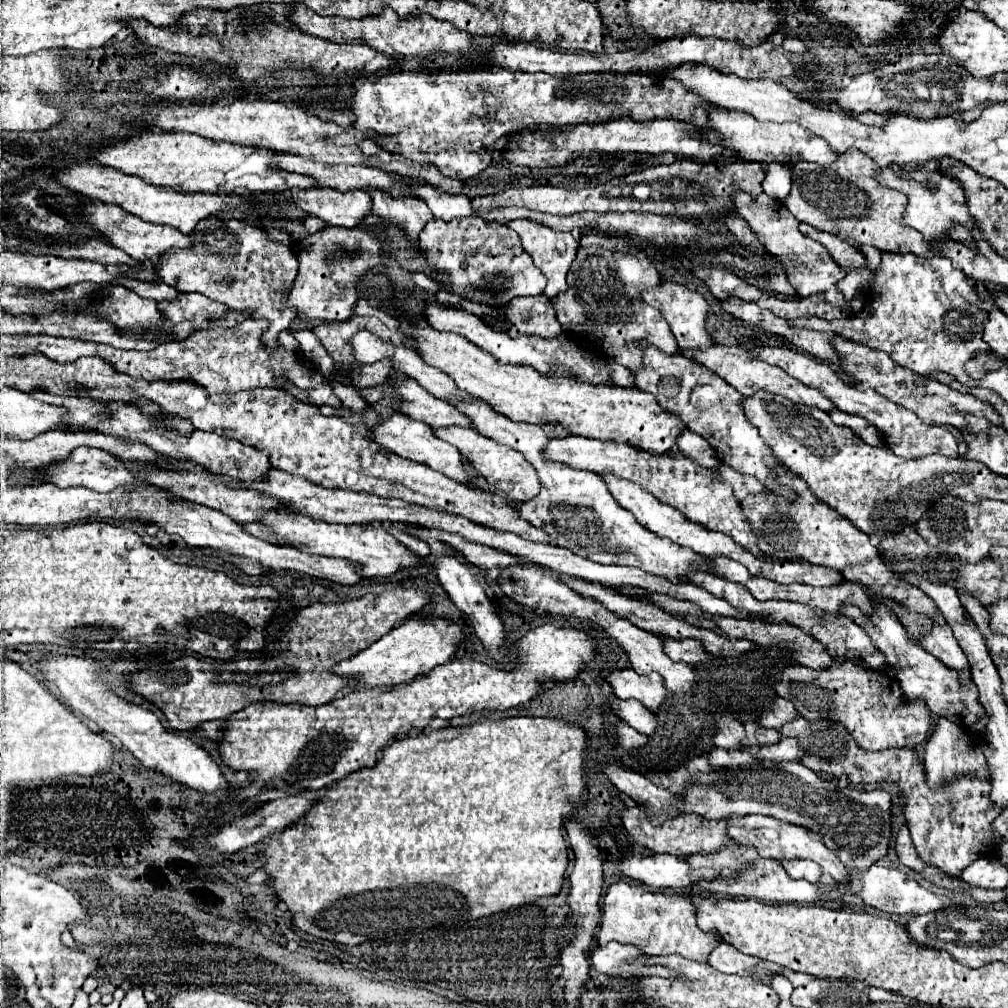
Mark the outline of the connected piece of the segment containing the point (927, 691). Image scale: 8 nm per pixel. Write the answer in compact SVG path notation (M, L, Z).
M842 605L842 615L852 619L858 627L862 627L866 631L866 635L872 639L872 643L876 645L876 649L884 655L886 665L892 665L898 669L896 681L902 689L902 693L910 699L924 699L924 703L928 705L928 709L944 719L954 721L960 727L972 727L982 715L984 715L984 707L978 701L978 689L974 683L970 685L962 685L960 683L960 675L952 669L948 669L940 659L936 659L934 655L930 655L928 651L920 649L920 645L916 641L910 639L910 635L904 631L902 623L896 619L896 615L892 615L892 609L886 605L874 607L874 615L872 617L864 617L860 613L860 609L850 607L850 605Z

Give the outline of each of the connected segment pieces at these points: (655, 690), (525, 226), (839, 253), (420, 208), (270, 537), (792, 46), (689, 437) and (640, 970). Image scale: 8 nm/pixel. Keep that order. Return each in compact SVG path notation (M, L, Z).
M634 669L612 671L606 681L612 685L612 691L620 699L638 699L650 711L658 713L662 703L668 697L668 689L664 687L664 679L660 673L638 675Z
M516 219L516 221L508 221L508 227L514 229L520 239L522 239L522 245L524 249L532 255L534 259L534 265L542 271L542 275L548 279L548 285L544 289L544 295L546 297L556 297L558 293L562 293L564 289L568 289L566 285L566 273L576 257L576 251L578 251L578 241L574 239L572 233L562 233L562 231L554 231L542 223L536 223L536 221L530 221L530 219Z
M802 222L799 224L799 230L800 233L804 233L806 237L812 237L814 241L820 241L820 243L828 249L828 253L832 255L832 259L834 259L838 265L842 265L844 269L852 271L852 269L868 267L868 265L866 265L866 257L864 257L864 253L862 253L860 249L852 247L850 243L838 239L836 235L818 231L818 229L812 229L812 225Z
M366 189L366 193L372 199L372 211L390 223L400 225L410 243L418 241L420 229L424 229L432 219L428 205L424 205L424 201L412 193L388 193L382 189Z
M248 523L248 525L244 525L244 531L250 533L252 537L256 537L256 539L264 539L264 541L268 541L268 543L280 545L280 541L278 541L276 535L272 533L272 529L262 527L262 525L258 525L258 523Z
M784 37L784 41L782 41L782 47L788 51L788 53L806 53L806 47L804 47L804 43L798 39L798 37Z
M692 431L682 433L678 449L684 455L700 461L700 465L704 465L704 467L718 467L718 465L722 465L722 461L718 459L718 453L708 445L708 441L702 439L700 435L692 433Z
M608 943L606 947L596 947L590 953L592 967L598 973L612 975L612 977L630 977L630 975L660 975L660 977L670 977L676 975L676 971L660 965L644 965L636 961L640 957L640 951L632 945L622 945L622 943Z

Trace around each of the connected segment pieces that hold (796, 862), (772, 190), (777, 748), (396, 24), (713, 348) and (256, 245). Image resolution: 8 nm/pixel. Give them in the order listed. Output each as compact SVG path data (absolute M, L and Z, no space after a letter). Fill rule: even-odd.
M792 859L792 861L782 861L782 867L786 869L786 873L792 879L806 879L812 883L820 883L822 881L822 869L820 865L816 865L814 861L808 859Z
M770 163L762 187L770 197L786 197L786 193L792 187L790 169L786 165L780 165L780 163Z
M780 739L774 745L764 745L758 751L758 759L772 759L772 761L800 761L804 753L798 747L796 739Z
M294 5L292 11L288 13L288 21L292 21L300 31L328 39L334 43L366 43L372 49L388 55L434 55L438 51L446 51L452 55L466 53L472 47L472 37L466 31L456 29L448 21L438 21L432 15L408 15L400 19L396 11L392 9L382 9L378 15L364 17L364 19L344 19L344 17L322 17L318 13L312 13L306 5Z
M714 343L714 345L710 345L708 349L702 349L702 351L698 351L698 349L688 349L688 351L678 351L678 353L684 355L684 357L688 357L688 359L692 359L692 361L696 361L696 363L700 363L700 365L704 365L704 367L708 367L712 373L720 375L726 383L730 383L734 389L738 389L744 397L752 397L758 389L764 389L764 391L768 391L768 393L786 397L786 399L790 399L790 401L794 401L794 403L814 405L814 407L818 407L818 409L822 409L822 411L830 411L830 409L834 407L832 401L828 401L822 393L818 393L816 389L810 389L810 387L798 383L796 379L788 377L782 369L776 369L776 367L764 363L764 361L750 361L748 355L746 355L746 349L726 347L726 345L716 345L716 343Z
M216 215L198 221L190 237L192 247L170 249L168 255L160 255L156 261L160 279L172 285L176 291L200 291L202 295L236 311L254 309L252 317L264 317L270 321L262 341L274 349L278 345L276 335L288 329L296 317L296 311L288 307L286 301L278 299L290 291L298 273L298 261L290 247L268 241L266 233L258 227L238 219L218 219Z

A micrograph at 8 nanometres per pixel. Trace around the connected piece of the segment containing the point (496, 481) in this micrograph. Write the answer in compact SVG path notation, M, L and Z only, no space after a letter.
M450 425L450 427L444 427L444 429L432 429L432 433L454 445L462 455L468 455L472 457L472 465L476 467L476 471L492 485L496 487L498 491L502 491L504 495L508 495L512 501L516 503L522 503L522 501L528 501L532 499L538 491L540 491L540 481L536 477L536 473L532 471L532 465L524 459L522 453L514 451L512 447L506 447L506 445L498 445L496 441L492 439L486 439L486 437L480 437L474 429L470 427L456 427L456 425Z

